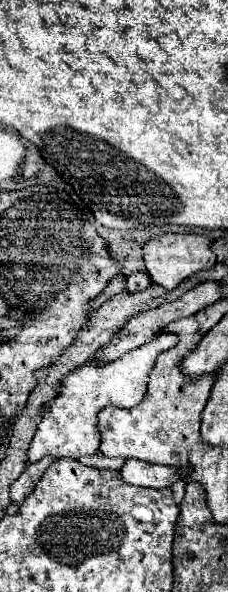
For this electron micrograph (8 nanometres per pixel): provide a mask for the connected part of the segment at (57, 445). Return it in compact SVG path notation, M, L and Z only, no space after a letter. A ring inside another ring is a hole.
M162 334L154 338L152 342L148 342L146 346L140 346L114 362L108 362L104 366L88 362L76 368L74 372L70 372L60 386L60 394L52 402L48 402L44 408L42 422L38 424L32 444L28 448L28 464L38 462L44 456L80 458L86 454L96 454L100 446L98 416L96 416L98 410L102 410L102 406L106 404L116 404L122 408L136 406L144 398L144 390L148 384L146 374L152 370L156 356L176 346L176 340L178 336Z

